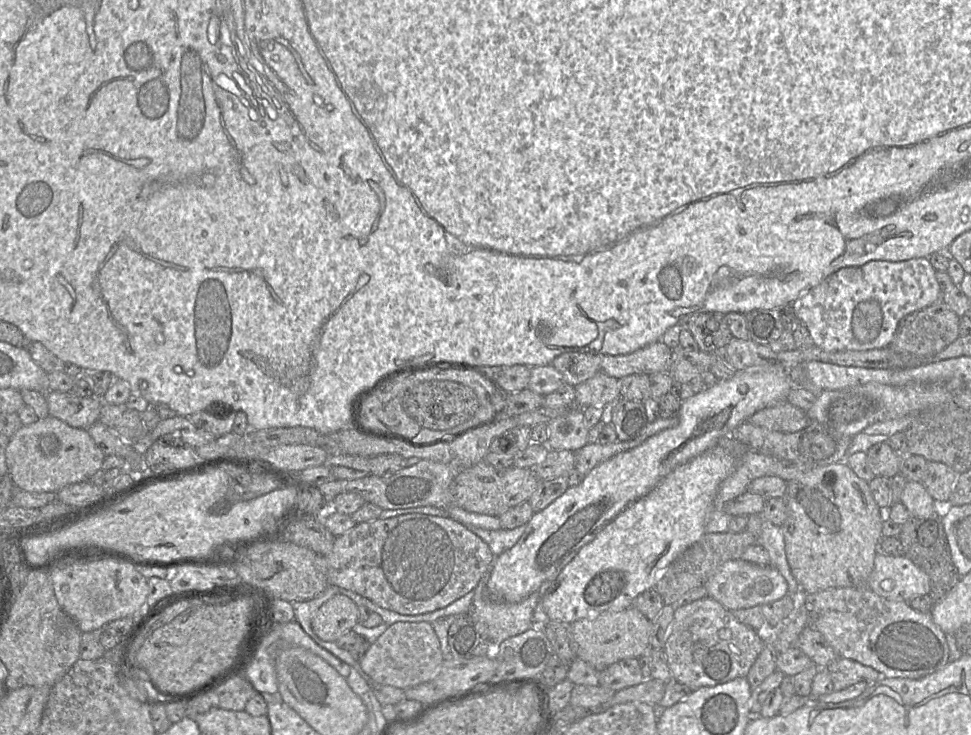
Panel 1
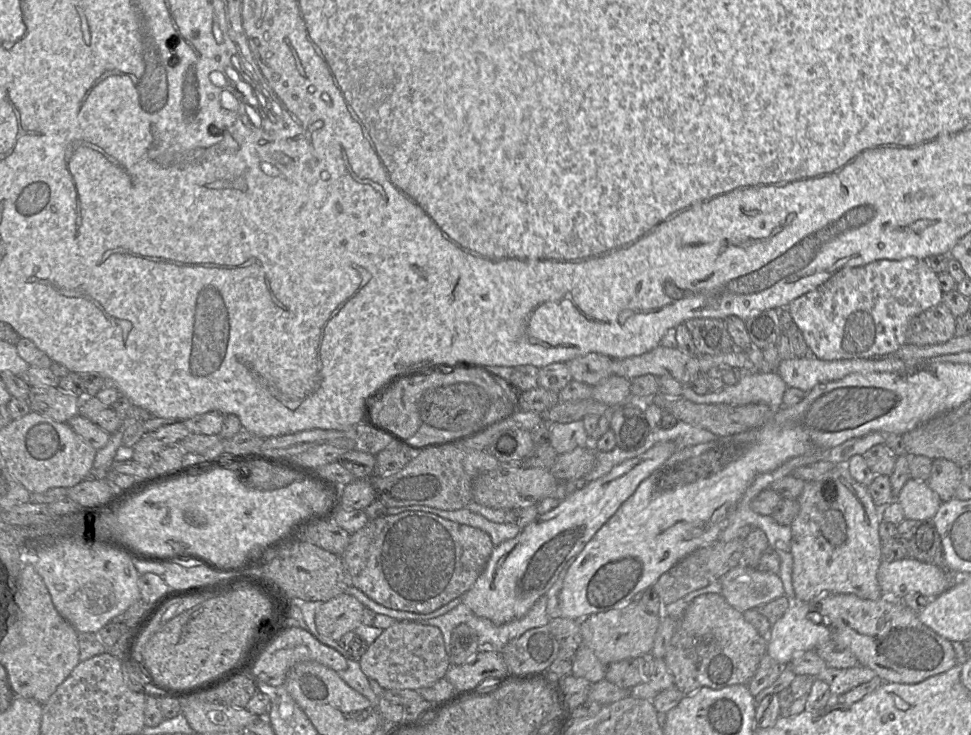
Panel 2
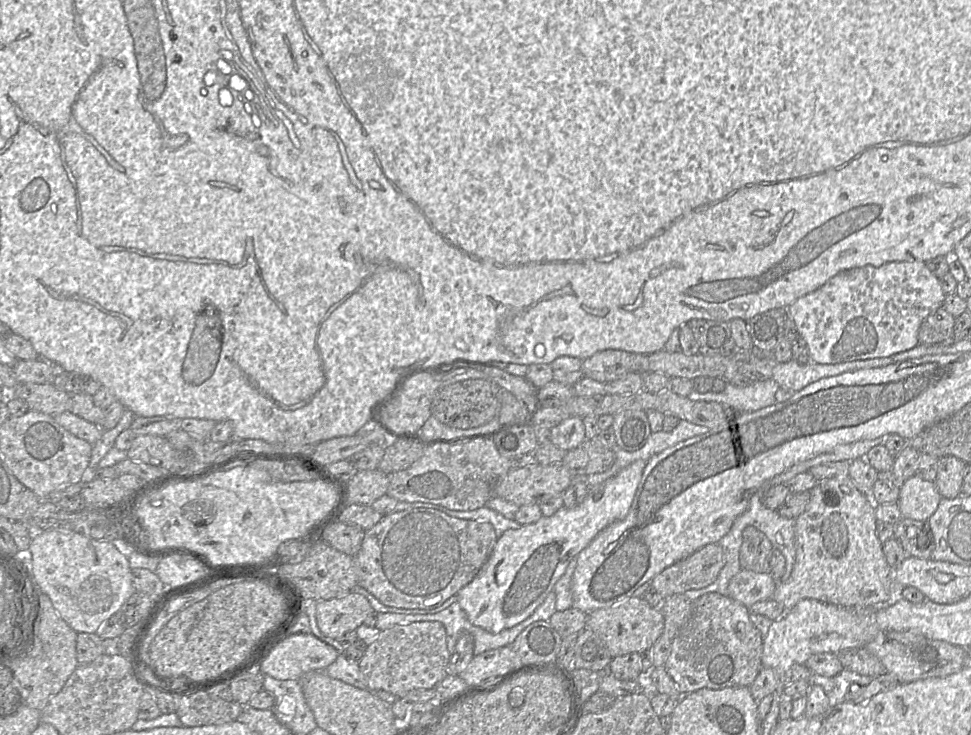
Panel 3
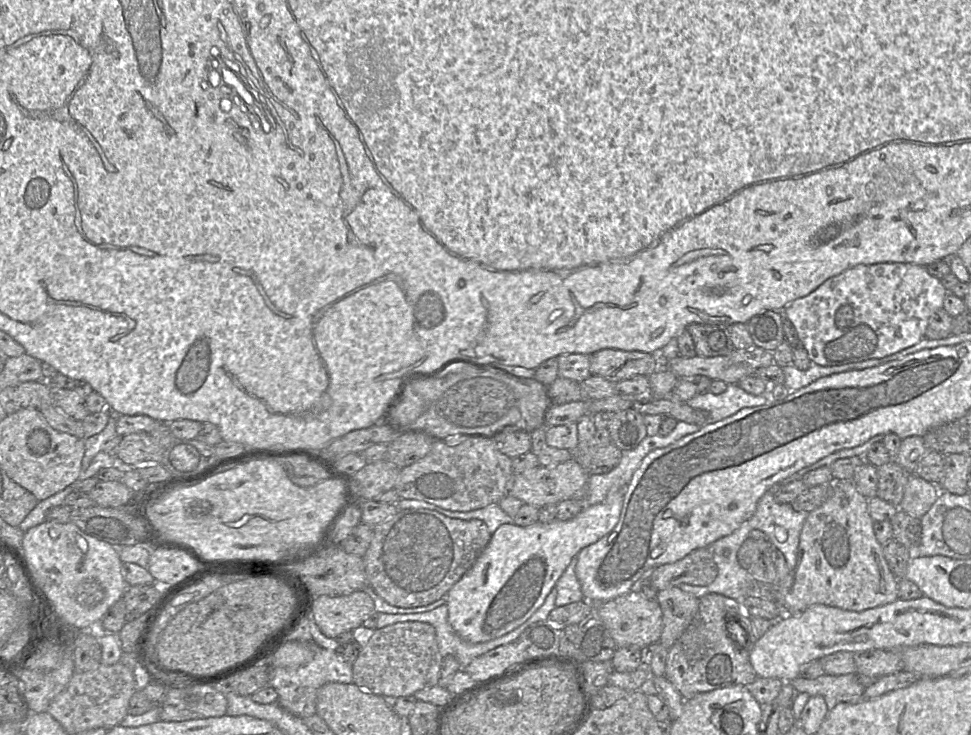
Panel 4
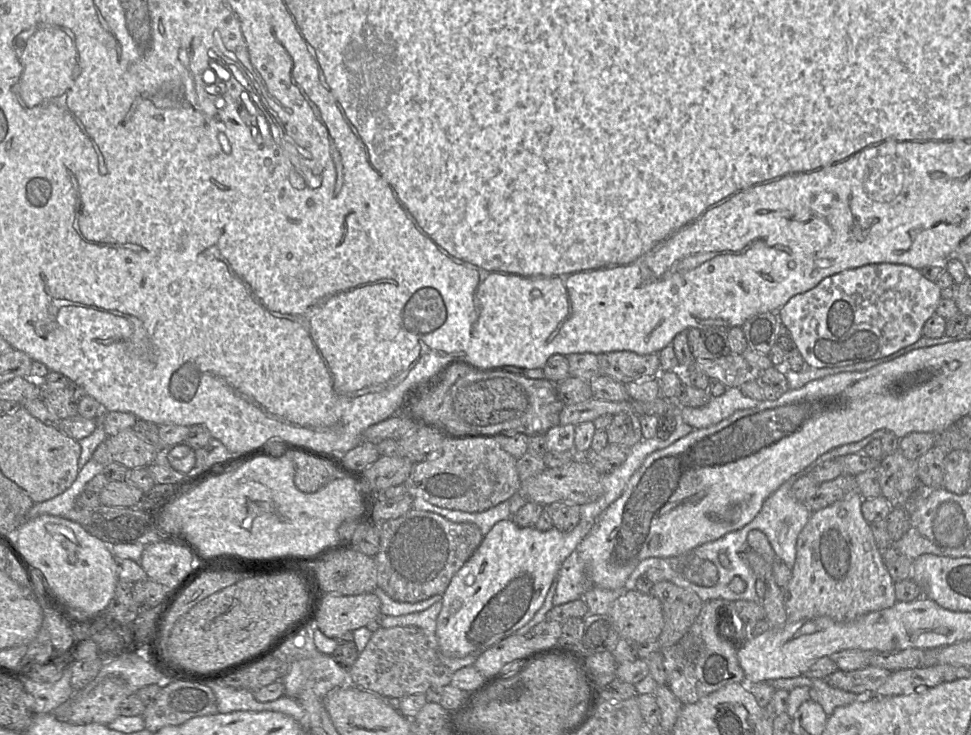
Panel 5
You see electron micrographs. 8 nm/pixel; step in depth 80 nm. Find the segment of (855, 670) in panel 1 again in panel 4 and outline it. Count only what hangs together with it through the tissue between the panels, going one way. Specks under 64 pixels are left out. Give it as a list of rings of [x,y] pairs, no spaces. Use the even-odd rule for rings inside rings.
[[[824,674],[816,679],[805,679],[805,678],[796,677],[792,681],[785,683],[790,683],[791,686],[793,686],[799,693],[807,693],[810,696],[822,696],[825,700],[828,711],[833,709],[839,703],[856,703],[861,700],[864,700],[863,693],[865,687],[861,684],[859,677],[856,674],[845,674],[845,675],[835,675],[835,676]]]

